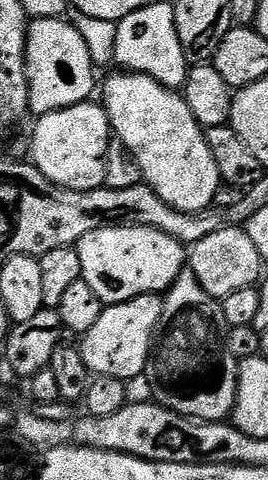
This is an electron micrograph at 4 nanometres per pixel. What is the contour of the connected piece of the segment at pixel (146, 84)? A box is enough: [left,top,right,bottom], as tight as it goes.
[101,72,221,213]

